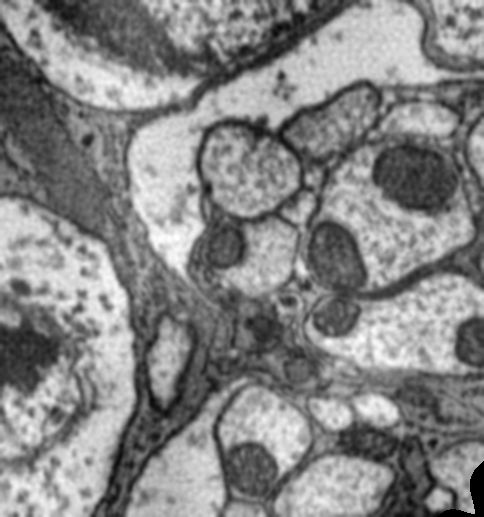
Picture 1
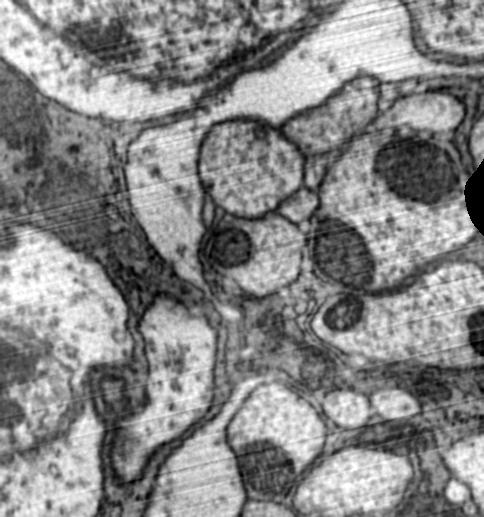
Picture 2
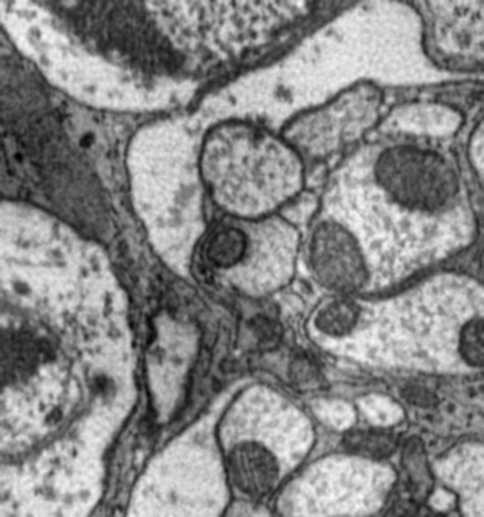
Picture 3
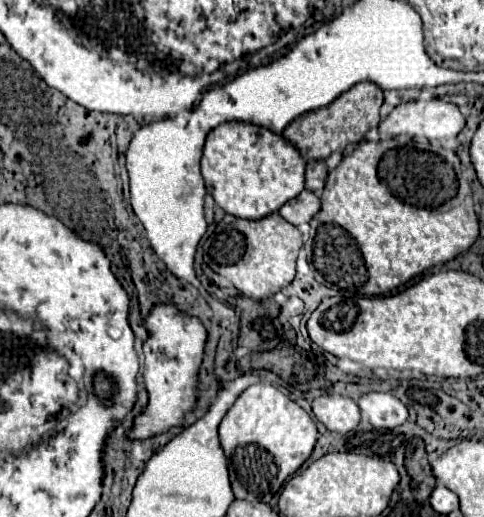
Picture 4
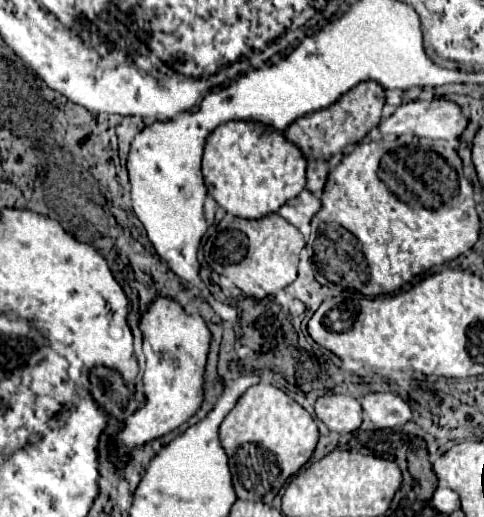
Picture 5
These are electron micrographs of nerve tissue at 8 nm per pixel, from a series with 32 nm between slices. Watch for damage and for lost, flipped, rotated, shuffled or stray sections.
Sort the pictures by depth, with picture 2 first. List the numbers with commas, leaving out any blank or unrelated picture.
2, 5, 4, 3, 1

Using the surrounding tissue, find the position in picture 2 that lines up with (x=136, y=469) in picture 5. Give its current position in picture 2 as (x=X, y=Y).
(x=144, y=473)

